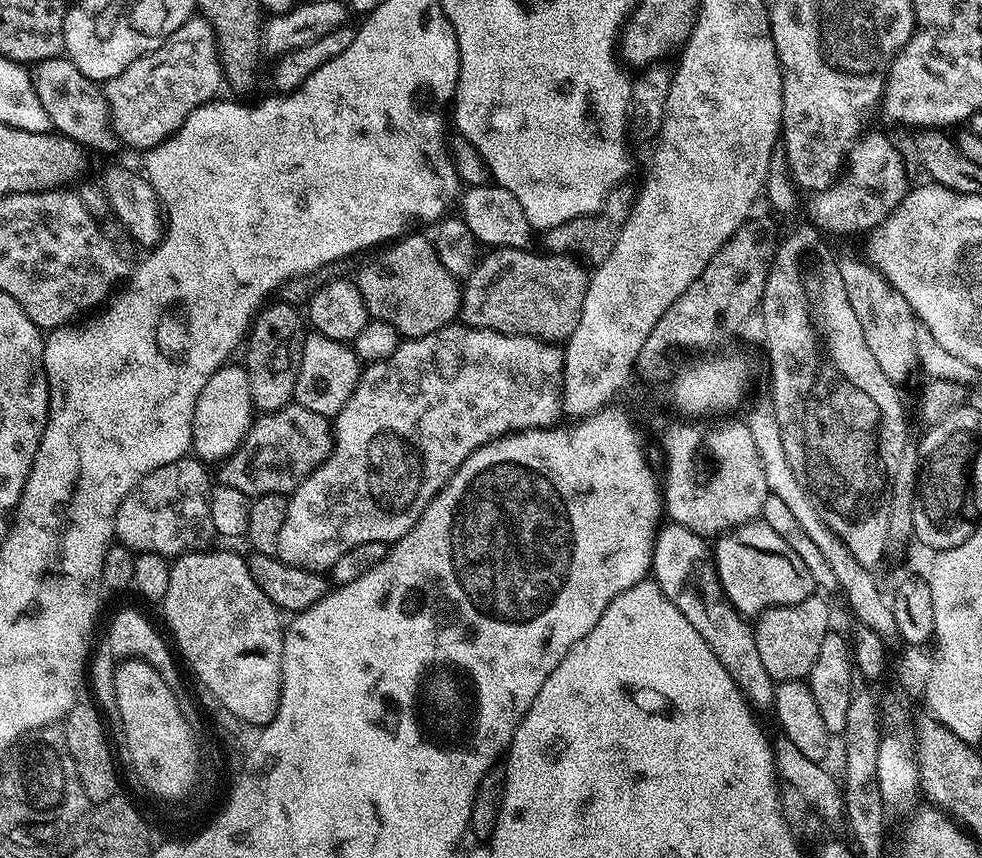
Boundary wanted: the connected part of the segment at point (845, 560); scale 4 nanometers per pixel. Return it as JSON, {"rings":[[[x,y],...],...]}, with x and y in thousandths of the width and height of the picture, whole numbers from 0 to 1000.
{"rings":[[[780,478],[770,480],[762,487],[762,495],[765,510],[768,512],[768,517],[772,523],[772,531],[776,534],[776,548],[783,577],[796,582],[796,585],[803,591],[803,596],[808,597],[809,604],[816,610],[817,618],[821,619],[821,622],[832,634],[833,641],[840,647],[845,664],[849,667],[852,684],[856,691],[862,692],[865,704],[863,707],[873,726],[890,734],[890,739],[897,741],[901,748],[907,747],[912,741],[912,726],[905,696],[896,691],[896,685],[892,682],[891,674],[888,672],[891,671],[889,666],[878,660],[857,629],[837,608],[836,600],[833,599],[833,594],[829,593],[829,587],[825,585],[824,578],[813,562],[809,548],[804,544],[804,538],[800,535],[800,524],[797,523],[795,502],[792,500],[789,484]]]}

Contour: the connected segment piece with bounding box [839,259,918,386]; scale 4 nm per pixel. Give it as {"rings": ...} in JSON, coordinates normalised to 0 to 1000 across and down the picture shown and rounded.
{"rings":[[[876,303],[854,304],[862,347],[866,347],[866,357],[878,380],[882,403],[886,403],[886,413],[890,413],[898,436],[902,436],[902,441],[906,441],[909,448],[920,450],[928,441],[929,432],[933,434],[935,429],[931,396],[935,379],[933,367],[927,361],[927,352],[923,352],[923,347],[919,347],[919,343],[914,343],[906,329],[902,329],[893,312]]]}

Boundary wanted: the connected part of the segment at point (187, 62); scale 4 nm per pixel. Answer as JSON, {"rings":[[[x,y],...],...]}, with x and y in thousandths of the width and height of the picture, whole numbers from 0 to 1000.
{"rings":[[[207,21],[191,23],[181,35],[177,35],[177,40],[173,40],[173,44],[165,54],[161,54],[161,58],[132,72],[132,77],[128,77],[124,86],[105,94],[104,98],[106,114],[110,120],[113,153],[124,167],[143,172],[142,175],[156,172],[176,159],[197,128],[221,115],[223,107],[220,106],[223,103],[226,103],[226,85],[220,63],[220,42]]]}

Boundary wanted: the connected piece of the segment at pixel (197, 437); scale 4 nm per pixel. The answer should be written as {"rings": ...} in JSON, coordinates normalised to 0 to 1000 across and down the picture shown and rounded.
{"rings":[[[229,423],[218,436],[214,436],[214,445],[206,450],[198,473],[195,526],[199,535],[205,538],[227,538],[236,531],[238,524],[242,524],[246,510],[251,510],[253,498],[259,488],[253,437],[243,423],[236,423]]]}

